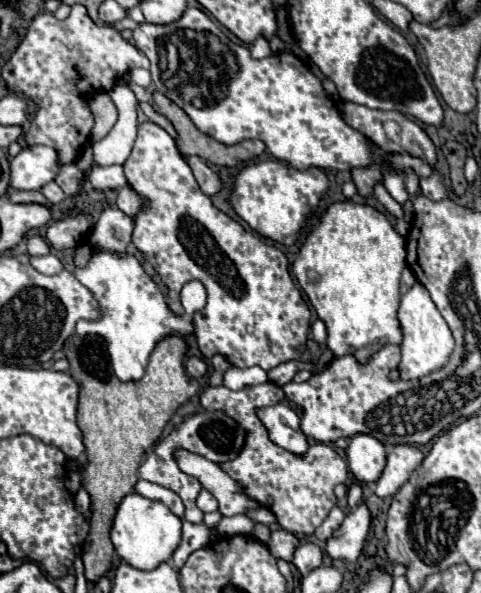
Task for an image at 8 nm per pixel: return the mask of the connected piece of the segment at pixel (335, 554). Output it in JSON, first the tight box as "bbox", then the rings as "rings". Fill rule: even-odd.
{"bbox":[326,504,370,562],"rings":[[[358,504],[354,510],[350,510],[342,522],[342,526],[328,538],[326,552],[332,560],[346,560],[356,562],[364,540],[370,530],[370,512],[366,504]]]}

